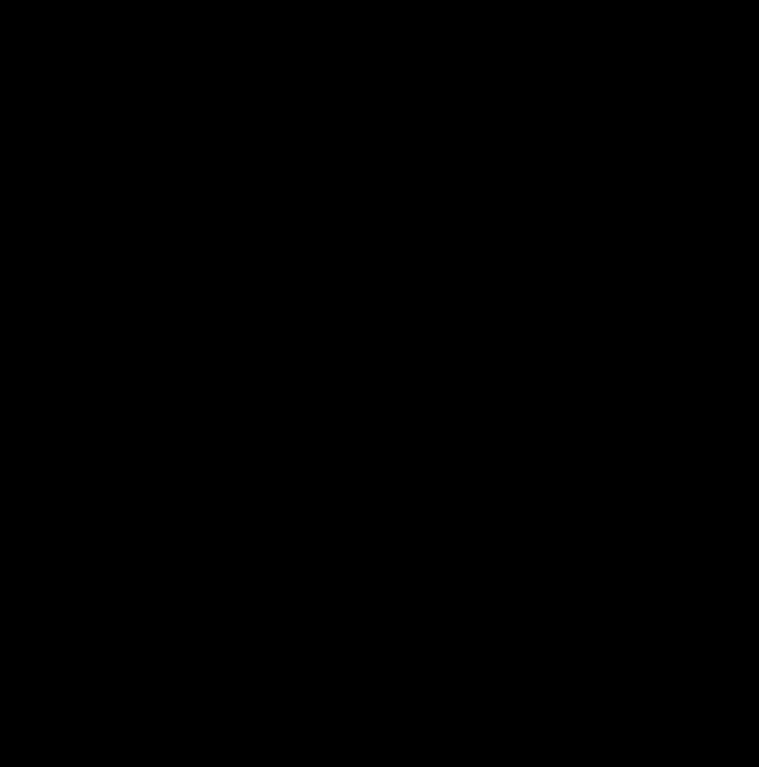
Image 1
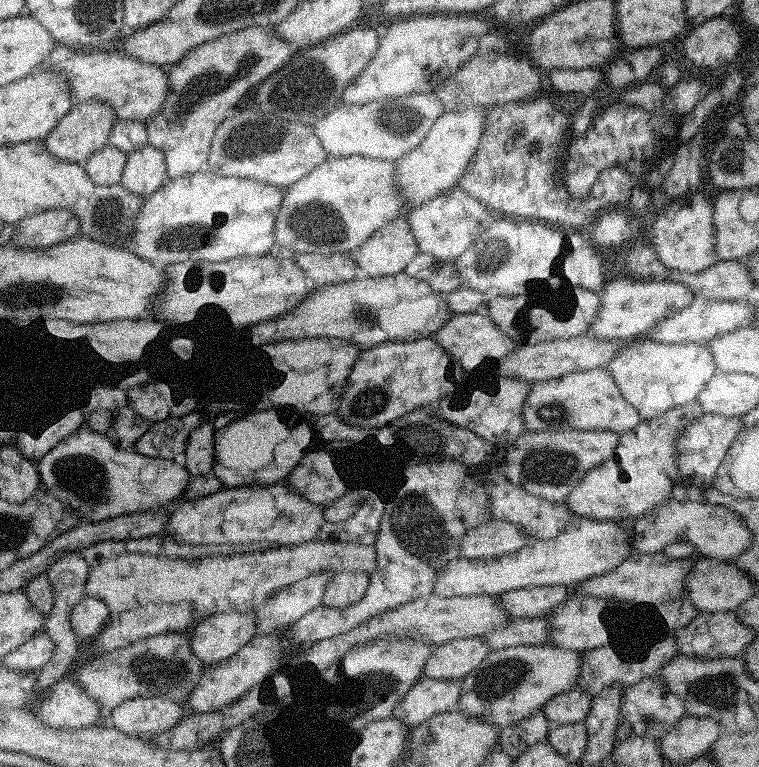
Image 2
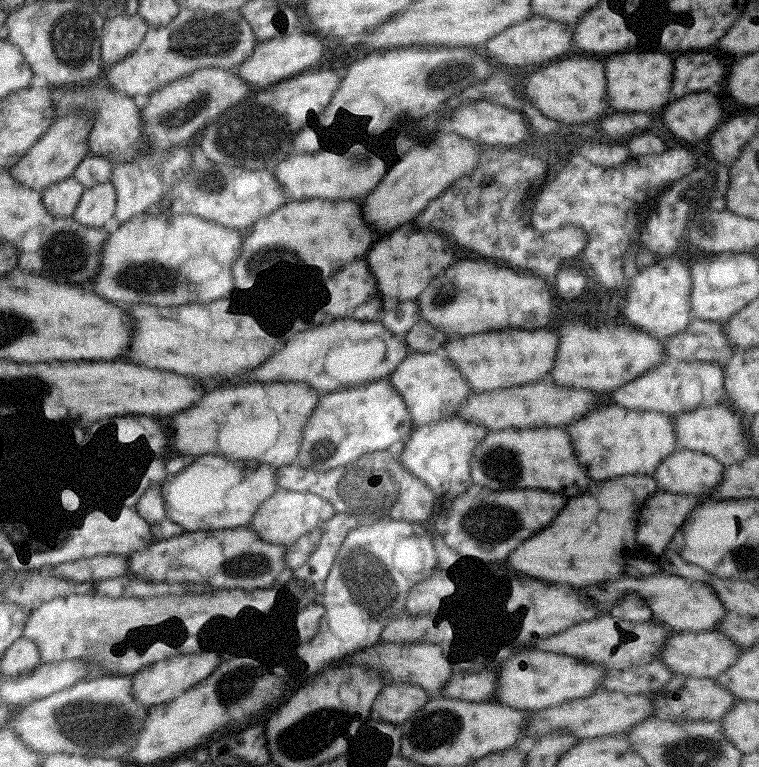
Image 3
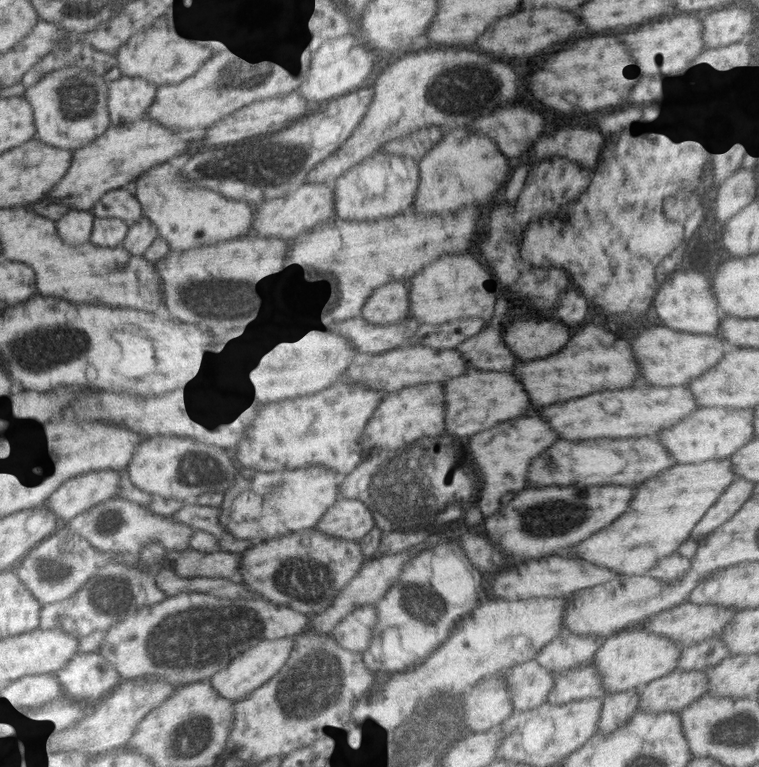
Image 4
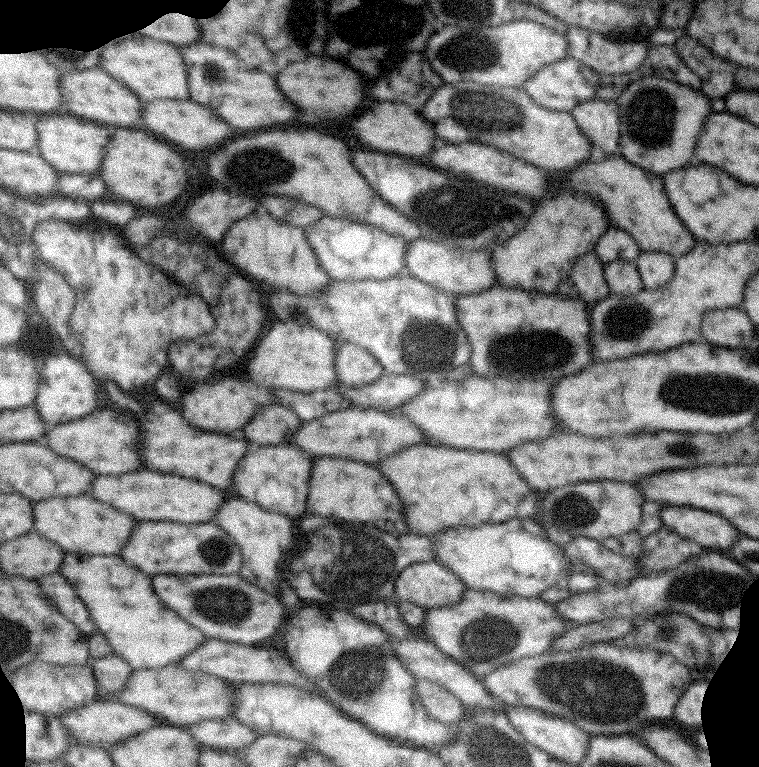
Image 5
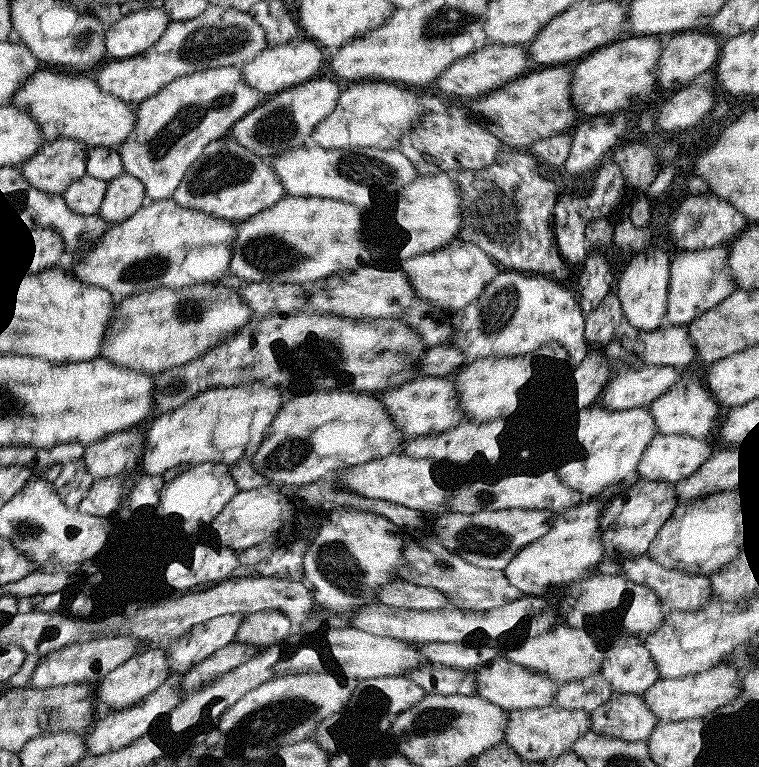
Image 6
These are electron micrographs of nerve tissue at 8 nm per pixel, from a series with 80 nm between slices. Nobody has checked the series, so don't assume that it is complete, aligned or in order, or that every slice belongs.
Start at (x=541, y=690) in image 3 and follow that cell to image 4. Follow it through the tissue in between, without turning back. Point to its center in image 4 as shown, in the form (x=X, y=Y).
(x=629, y=661)

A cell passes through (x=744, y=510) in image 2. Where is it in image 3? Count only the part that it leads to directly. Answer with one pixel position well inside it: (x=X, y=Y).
(x=740, y=597)

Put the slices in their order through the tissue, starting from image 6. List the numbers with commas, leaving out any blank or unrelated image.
6, 2, 3, 5, 4

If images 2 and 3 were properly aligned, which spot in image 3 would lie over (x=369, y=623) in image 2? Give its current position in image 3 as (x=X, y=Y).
(x=321, y=663)

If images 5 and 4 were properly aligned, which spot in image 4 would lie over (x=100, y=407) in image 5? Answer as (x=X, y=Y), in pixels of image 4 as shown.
(x=651, y=324)

